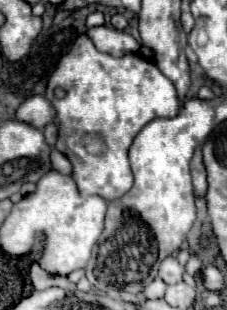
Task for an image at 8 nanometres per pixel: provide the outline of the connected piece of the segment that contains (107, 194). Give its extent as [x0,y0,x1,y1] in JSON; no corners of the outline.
[45,35,179,201]

